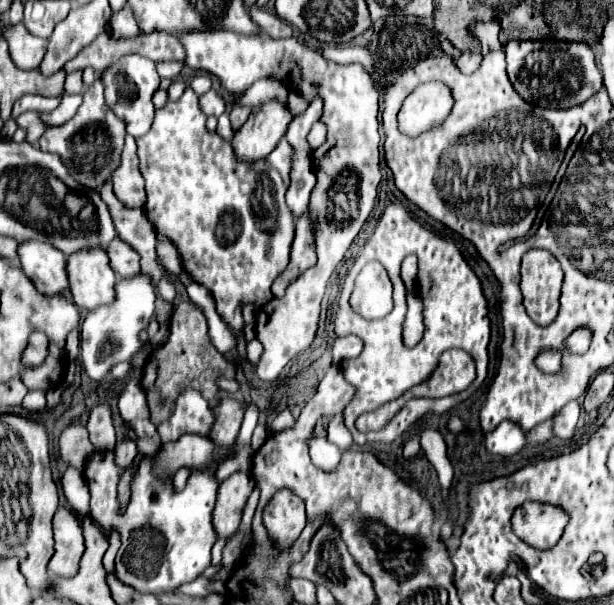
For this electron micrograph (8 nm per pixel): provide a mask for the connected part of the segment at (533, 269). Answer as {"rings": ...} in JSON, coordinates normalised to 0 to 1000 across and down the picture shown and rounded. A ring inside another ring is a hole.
{"rings":[[[862,413],[849,433],[852,502],[868,532],[891,539],[910,512],[917,446],[891,413]]]}

